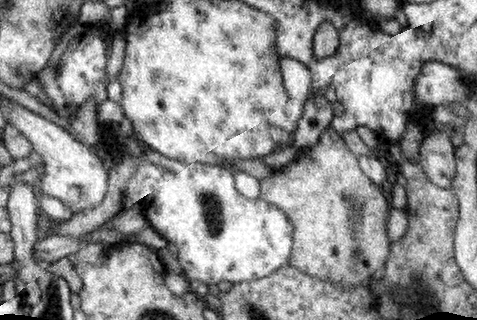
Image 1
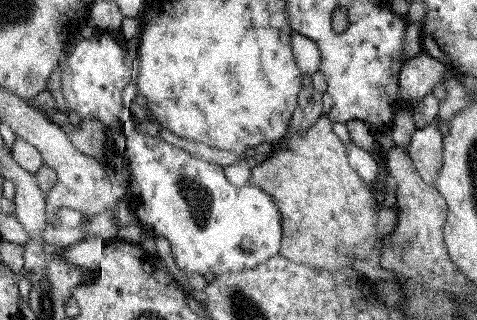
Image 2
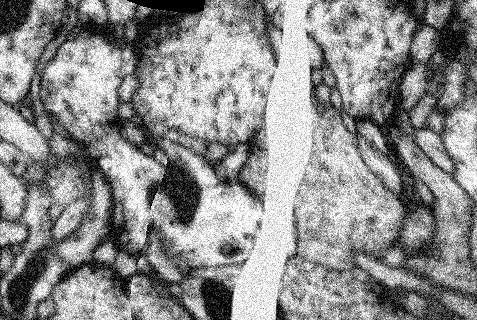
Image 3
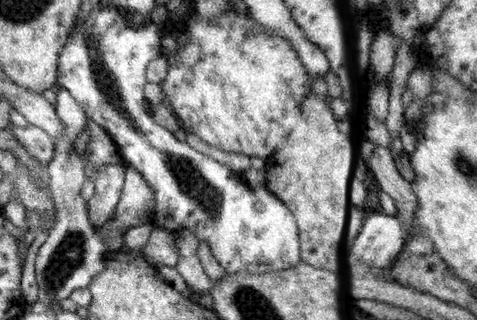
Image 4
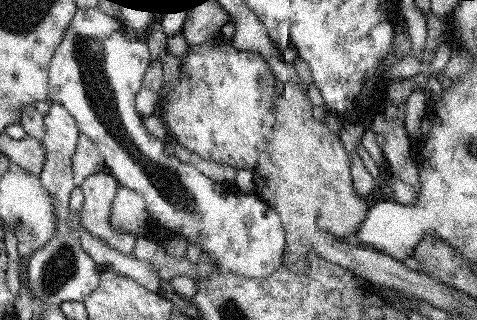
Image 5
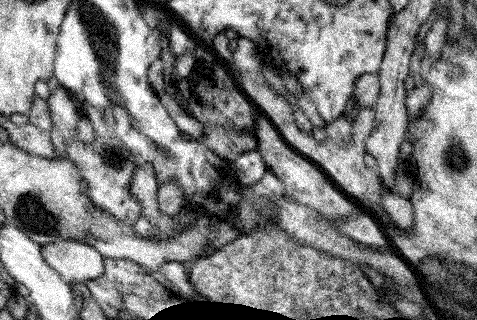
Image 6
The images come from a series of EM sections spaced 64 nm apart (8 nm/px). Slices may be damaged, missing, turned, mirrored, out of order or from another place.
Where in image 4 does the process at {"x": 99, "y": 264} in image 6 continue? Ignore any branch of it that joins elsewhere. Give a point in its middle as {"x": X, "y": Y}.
{"x": 73, "y": 255}

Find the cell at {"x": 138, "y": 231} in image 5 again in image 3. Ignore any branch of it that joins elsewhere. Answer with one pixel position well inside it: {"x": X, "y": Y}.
{"x": 77, "y": 249}

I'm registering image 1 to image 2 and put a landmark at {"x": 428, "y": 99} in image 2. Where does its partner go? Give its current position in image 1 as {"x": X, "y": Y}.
{"x": 435, "y": 109}

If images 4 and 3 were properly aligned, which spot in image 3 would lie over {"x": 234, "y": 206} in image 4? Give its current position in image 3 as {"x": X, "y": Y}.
{"x": 208, "y": 194}

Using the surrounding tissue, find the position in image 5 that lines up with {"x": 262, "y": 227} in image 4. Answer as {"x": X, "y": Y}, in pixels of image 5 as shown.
{"x": 250, "y": 239}

